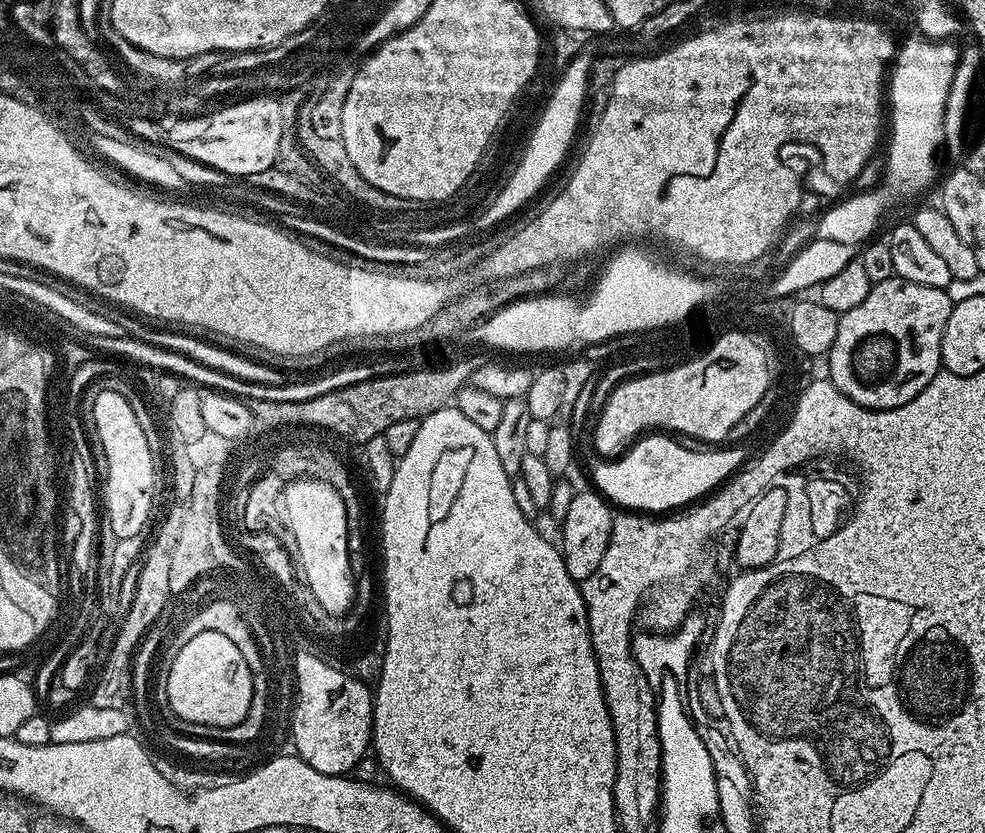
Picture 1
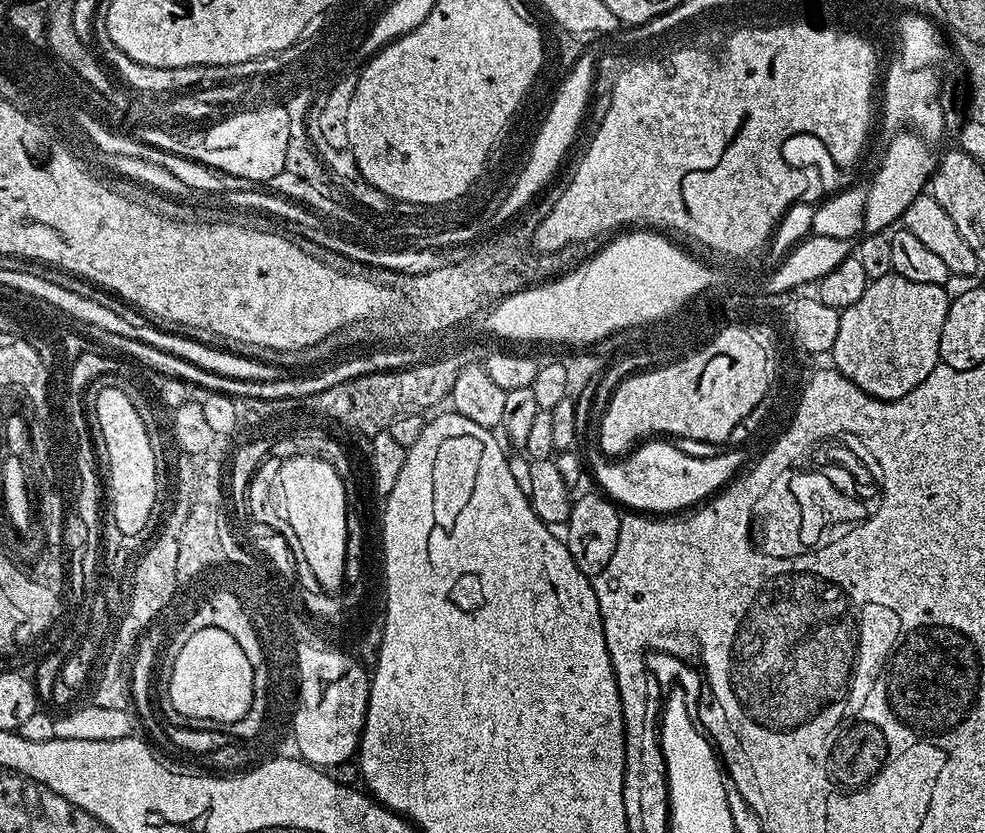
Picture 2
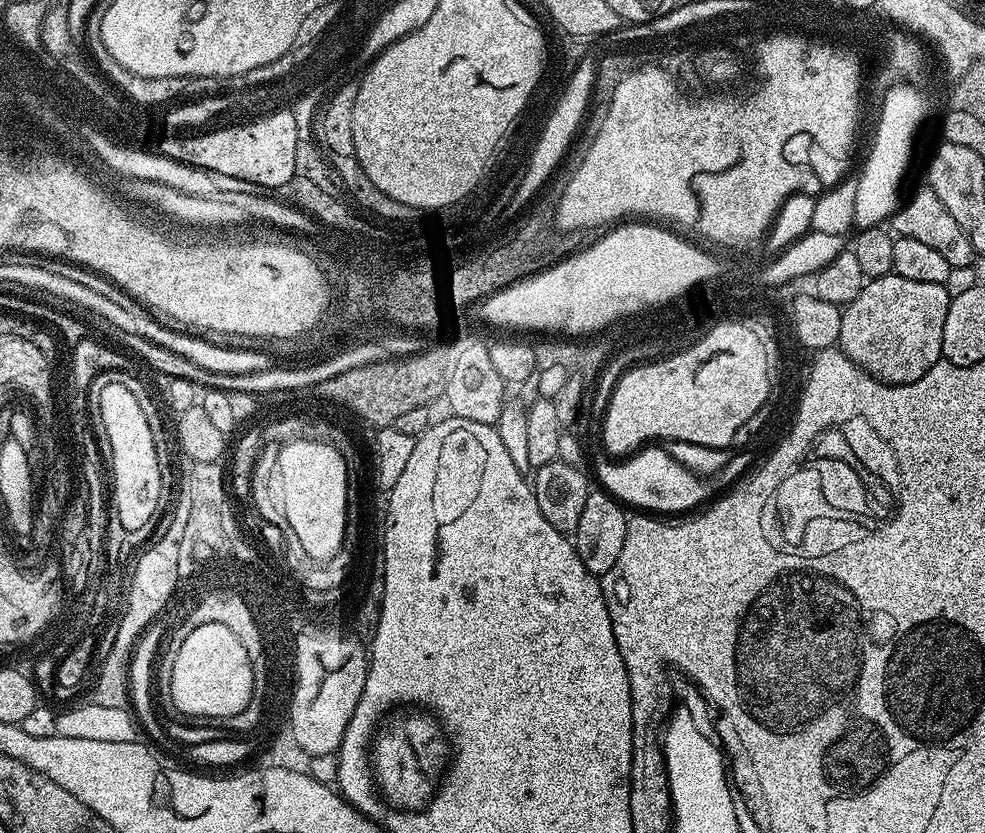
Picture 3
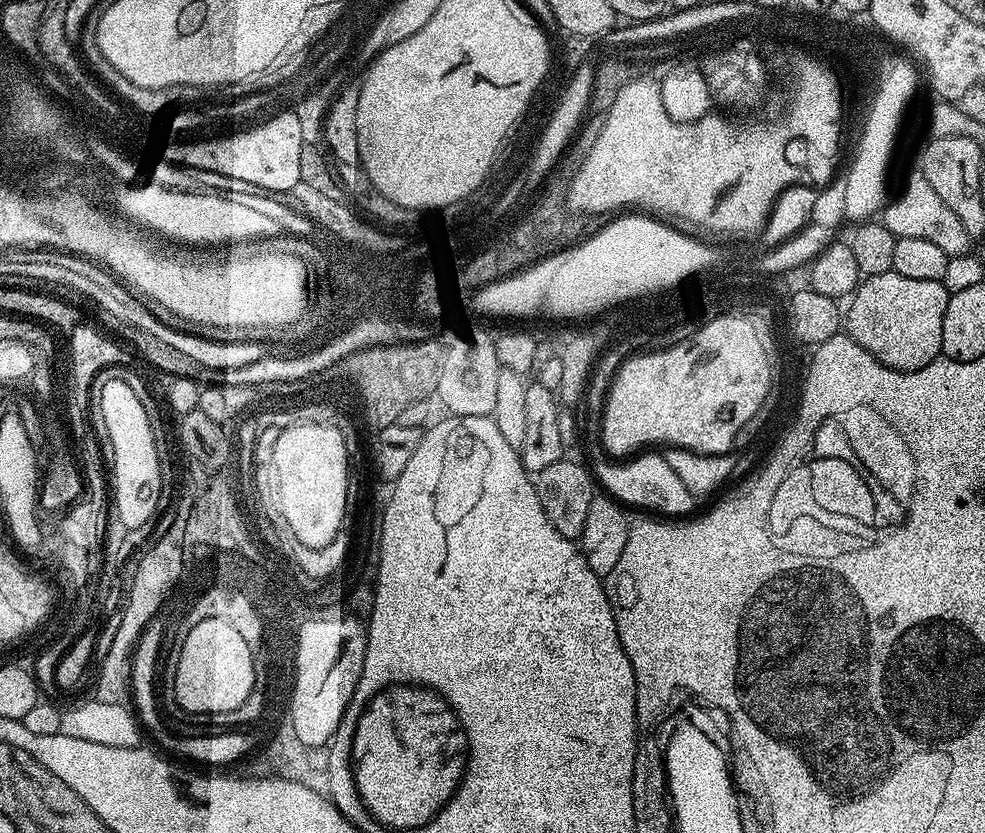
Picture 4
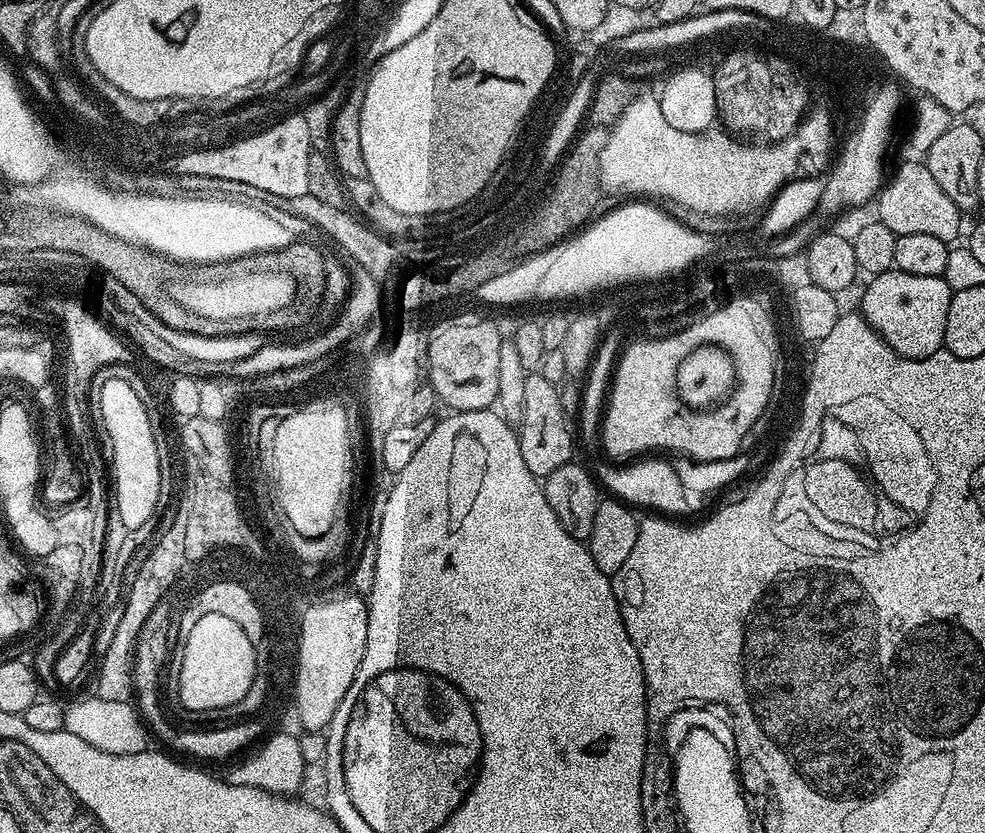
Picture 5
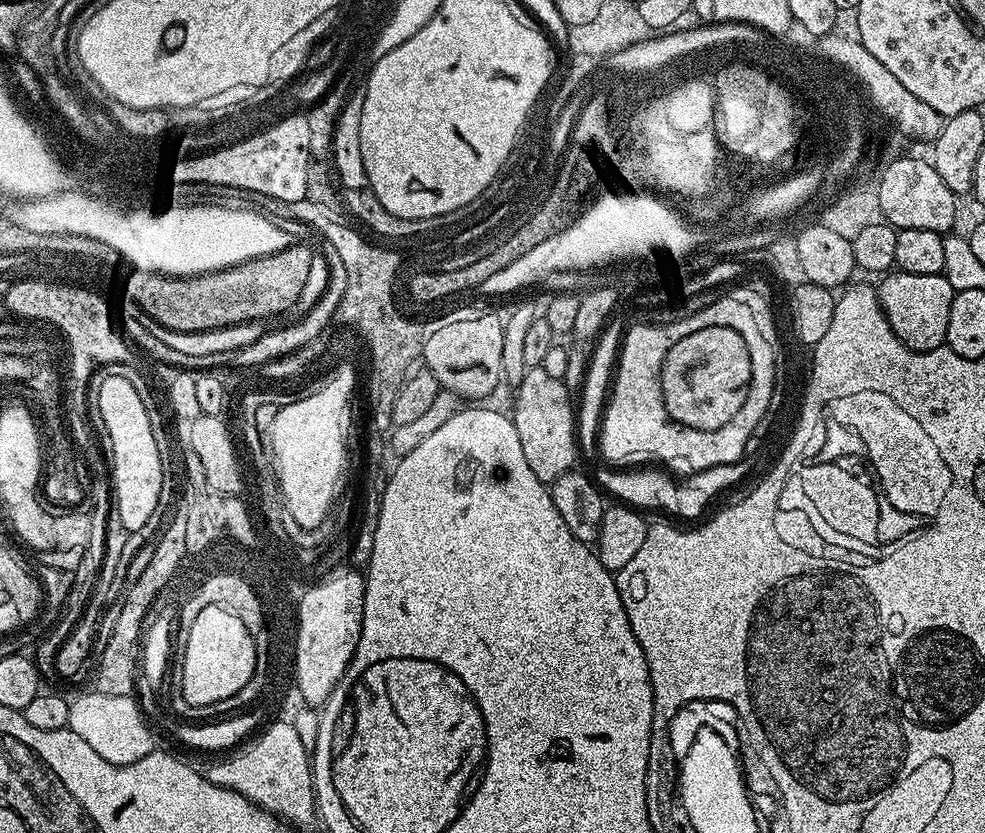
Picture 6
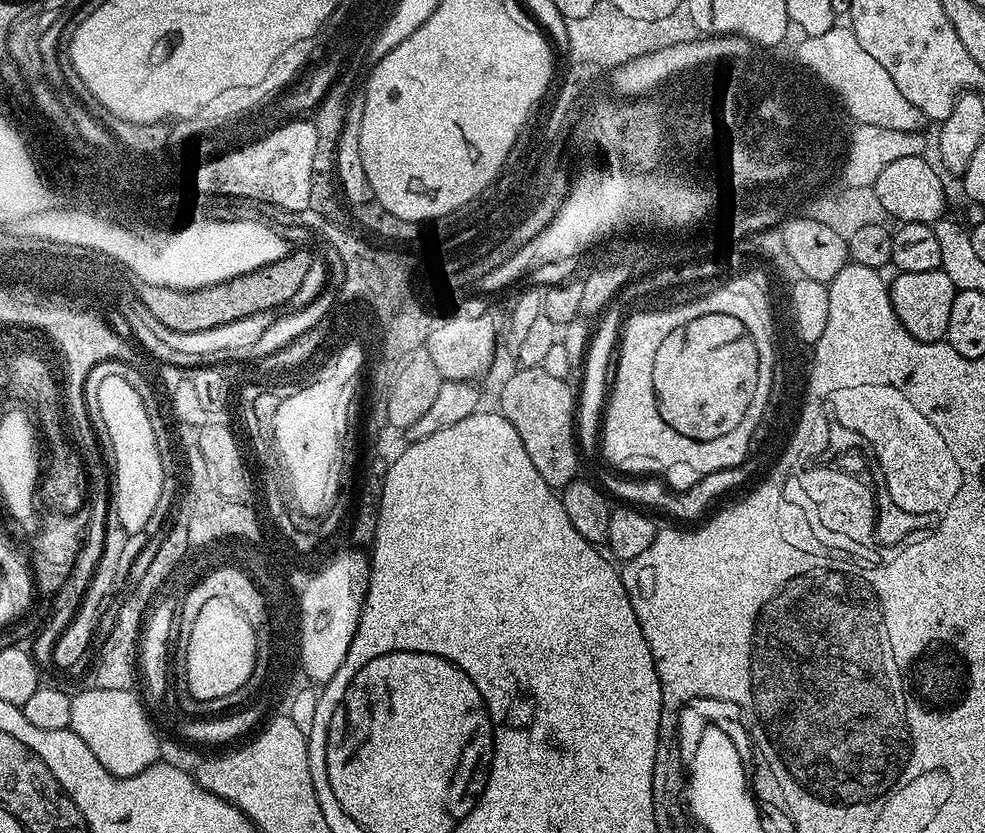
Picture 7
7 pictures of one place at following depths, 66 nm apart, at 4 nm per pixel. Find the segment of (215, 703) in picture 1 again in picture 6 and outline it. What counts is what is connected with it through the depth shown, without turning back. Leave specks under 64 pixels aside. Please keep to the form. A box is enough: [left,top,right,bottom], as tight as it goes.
[182,604,255,706]

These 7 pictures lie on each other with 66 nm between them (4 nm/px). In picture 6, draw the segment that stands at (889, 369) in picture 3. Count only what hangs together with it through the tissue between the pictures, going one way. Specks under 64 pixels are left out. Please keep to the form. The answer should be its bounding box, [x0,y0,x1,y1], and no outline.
[878,270,957,352]

